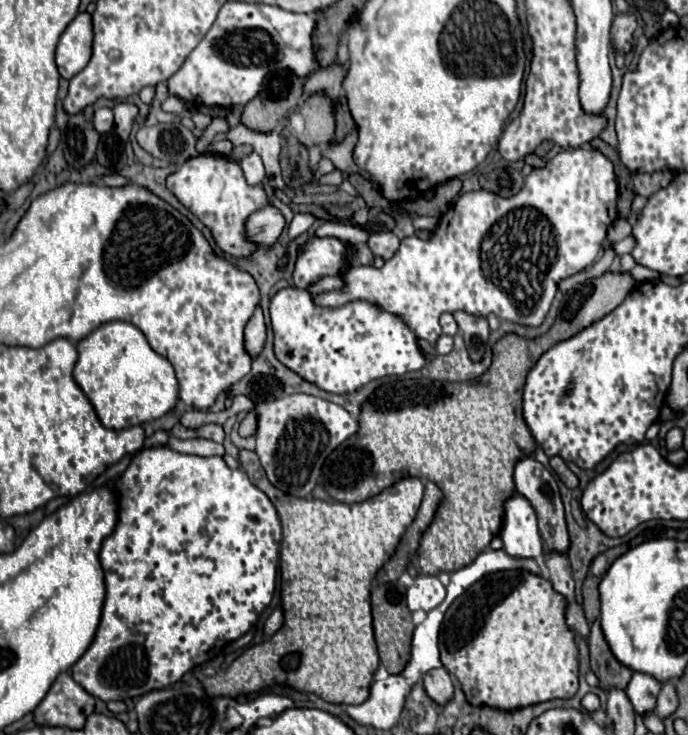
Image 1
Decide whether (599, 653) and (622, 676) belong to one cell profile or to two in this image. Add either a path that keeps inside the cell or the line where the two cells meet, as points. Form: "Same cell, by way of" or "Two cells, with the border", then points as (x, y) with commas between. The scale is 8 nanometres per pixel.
Same cell, by way of (610, 678)

